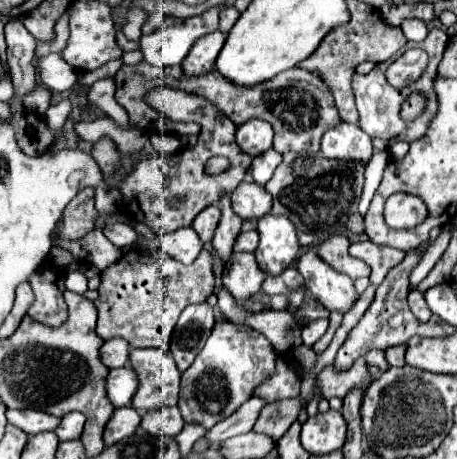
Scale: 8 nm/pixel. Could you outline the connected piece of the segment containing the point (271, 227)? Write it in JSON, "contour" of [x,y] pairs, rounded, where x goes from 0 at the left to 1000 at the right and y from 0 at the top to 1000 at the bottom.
{"contour":[[[582,466],[565,479],[569,532],[560,540],[560,566],[582,597],[613,597],[652,553],[648,497],[626,471]]]}

